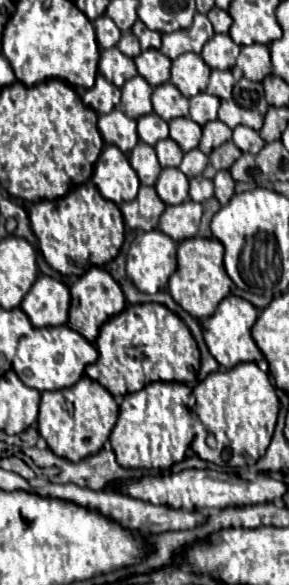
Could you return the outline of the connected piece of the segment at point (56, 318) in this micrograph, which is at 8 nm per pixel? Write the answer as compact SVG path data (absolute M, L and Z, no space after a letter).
M38 276L36 284L30 288L30 292L24 296L20 304L30 322L38 328L66 324L68 306L70 306L68 286L50 276Z

